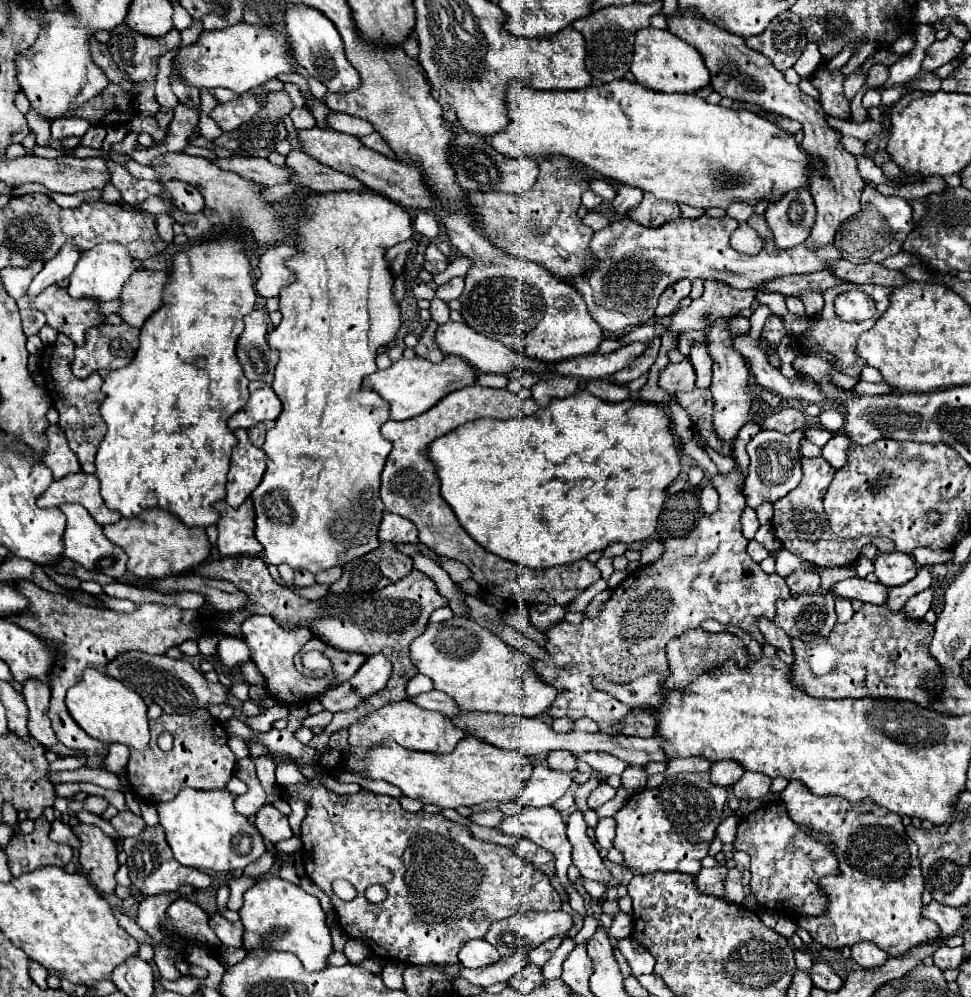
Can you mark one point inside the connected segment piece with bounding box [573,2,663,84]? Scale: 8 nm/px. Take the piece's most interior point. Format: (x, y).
(609, 36)

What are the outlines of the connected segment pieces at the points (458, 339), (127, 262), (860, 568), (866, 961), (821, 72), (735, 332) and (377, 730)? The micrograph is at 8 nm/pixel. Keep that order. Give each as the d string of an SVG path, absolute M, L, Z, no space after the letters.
M445 322L435 332L435 344L443 354L455 354L481 372L509 374L517 368L517 352L473 332L463 322Z
M103 242L81 254L73 274L69 276L69 294L73 294L75 298L89 298L89 300L97 300L97 302L117 300L121 296L123 284L129 280L129 276L135 270L137 268L133 264L133 258L125 246Z
M860 556L854 563L857 577L864 579L868 574L874 572L873 562L863 556Z
M857 942L851 946L851 958L861 968L877 968L877 964L883 964L889 956L873 942Z
M821 58L821 64L811 76L813 88L819 92L819 104L827 116L847 120L851 116L849 100L843 96L845 76L841 70L827 70L827 60Z
M735 316L735 318L729 320L729 324L727 324L727 330L729 330L729 334L731 334L733 338L747 334L749 328L751 328L751 322L749 322L749 318L745 318L745 316Z
M407 700L383 706L381 710L375 710L367 714L365 718L357 720L349 728L349 744L357 748L373 748L375 744L381 744L385 738L393 738L399 746L419 752L433 752L433 754L449 754L457 746L461 738L465 738L465 732L459 728L453 728L449 724L449 718L439 712L423 712L423 708L417 708L415 704L409 704Z

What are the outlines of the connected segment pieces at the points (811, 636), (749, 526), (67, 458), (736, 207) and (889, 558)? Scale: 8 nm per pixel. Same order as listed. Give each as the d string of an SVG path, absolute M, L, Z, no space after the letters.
M793 594L777 602L773 622L791 638L803 642L817 642L827 638L837 622L835 598L827 594Z
M745 508L743 510L743 516L741 516L741 530L743 530L743 536L747 538L747 540L753 540L753 536L755 536L755 532L757 532L757 528L759 528L759 522L757 522L757 514L755 514L755 510L753 508Z
M49 426L47 428L47 438L49 438L49 446L45 450L45 464L47 468L53 472L53 478L59 480L67 474L79 472L79 460L77 456L71 452L65 434L61 432L59 426Z
M731 204L727 208L727 216L737 218L739 222L745 222L751 214L753 214L753 206L747 206L747 204Z
M889 552L879 554L875 560L875 574L881 584L885 586L901 586L915 578L917 564L909 554L903 552Z

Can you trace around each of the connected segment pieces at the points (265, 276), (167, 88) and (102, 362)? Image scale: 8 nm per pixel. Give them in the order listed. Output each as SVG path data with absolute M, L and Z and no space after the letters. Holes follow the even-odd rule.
M279 244L269 248L261 258L259 258L259 270L261 276L255 282L255 290L263 298L273 298L279 296L279 290L283 286L289 286L293 282L293 274L283 266L287 256L293 256L297 250L287 244Z
M176 49L170 50L159 58L159 64L165 62L165 66L159 66L157 73L157 92L155 92L155 100L157 100L161 106L169 106L169 102L179 102L177 96L173 94L173 90L171 90L171 84L169 84L169 74L171 74L175 52Z
M129 324L95 326L85 334L85 344L75 348L73 374L87 378L97 370L117 370L127 366L139 346L139 330ZM117 360L117 364L113 364Z

